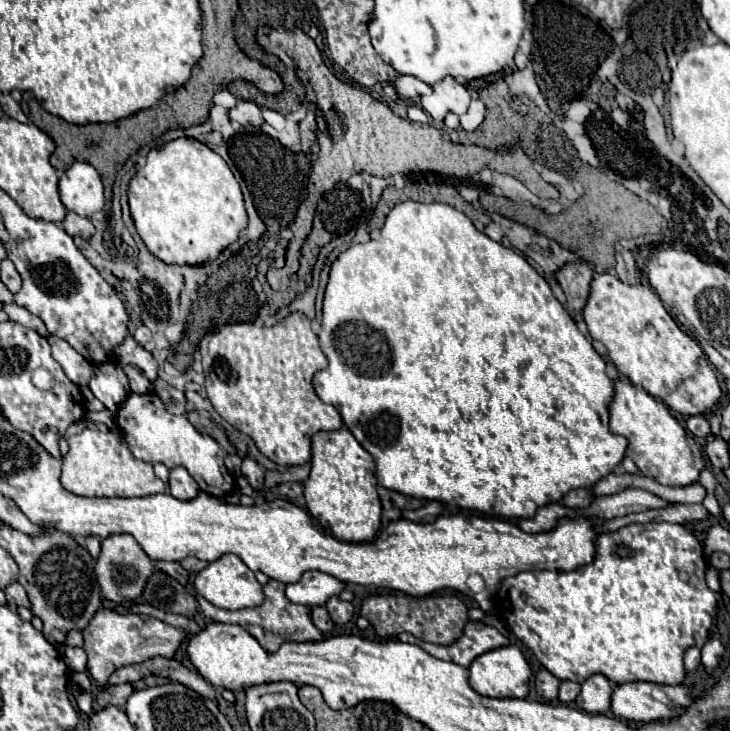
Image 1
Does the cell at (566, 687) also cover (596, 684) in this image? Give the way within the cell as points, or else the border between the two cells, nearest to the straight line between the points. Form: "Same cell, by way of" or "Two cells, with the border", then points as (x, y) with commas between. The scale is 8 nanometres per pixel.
Two cells, with the border (573, 705), (575, 699), (577, 698), (577, 695), (579, 695), (581, 690), (580, 684)

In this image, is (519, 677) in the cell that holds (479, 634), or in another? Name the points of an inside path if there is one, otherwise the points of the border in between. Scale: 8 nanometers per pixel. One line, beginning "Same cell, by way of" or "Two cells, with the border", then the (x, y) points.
Two cells, with the border (469, 668), (479, 655), (491, 651), (491, 649), (510, 644)

